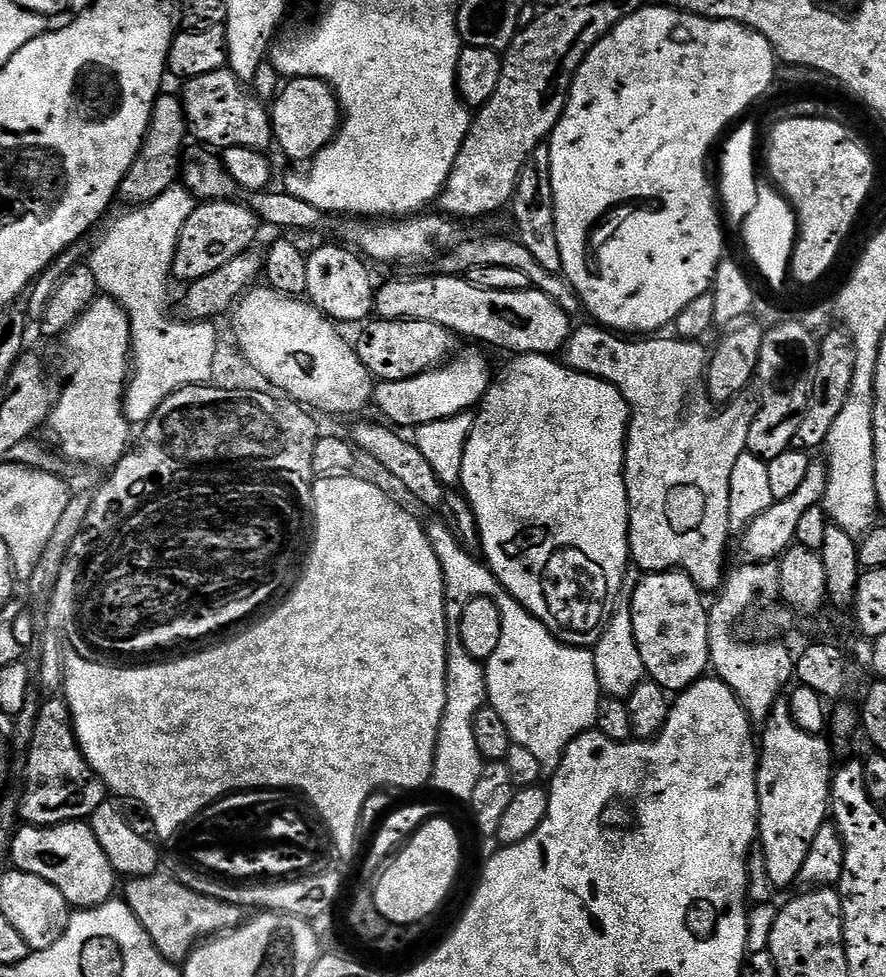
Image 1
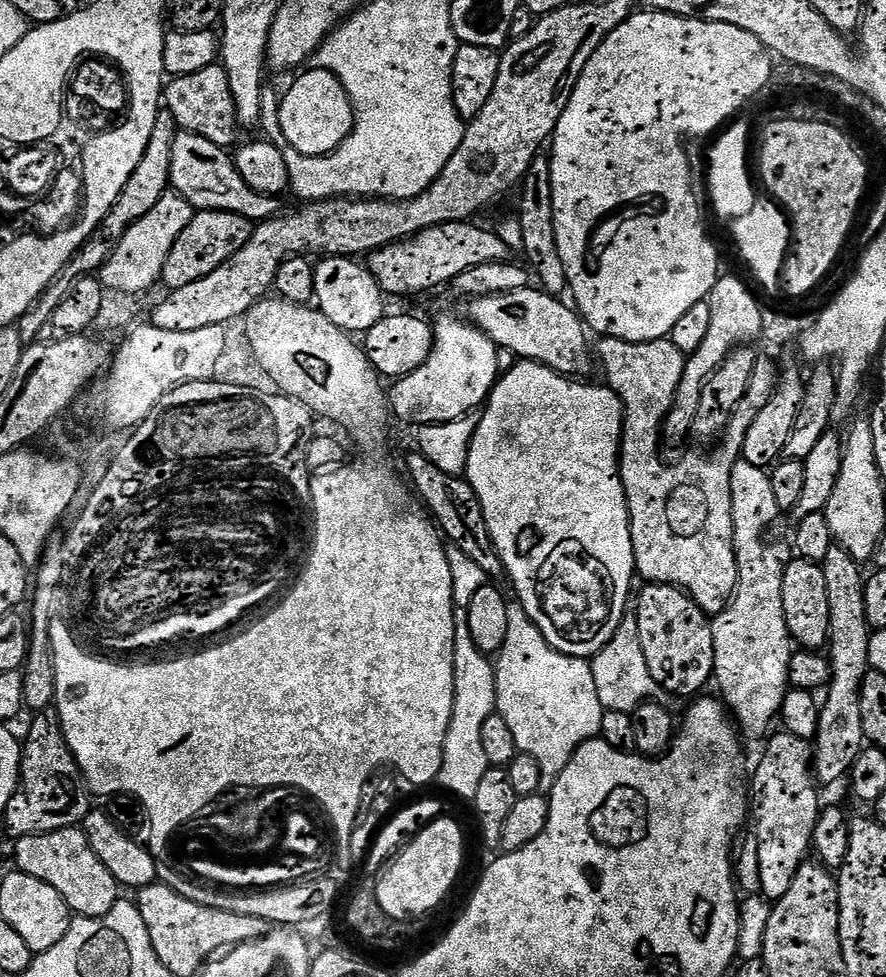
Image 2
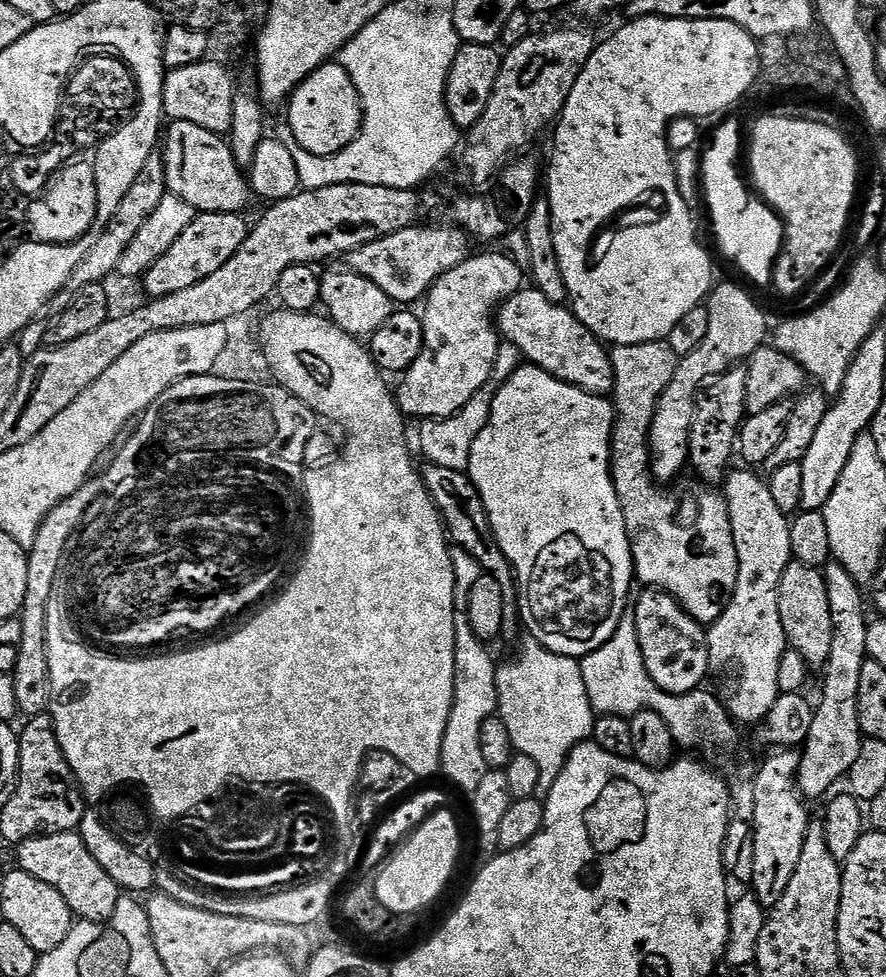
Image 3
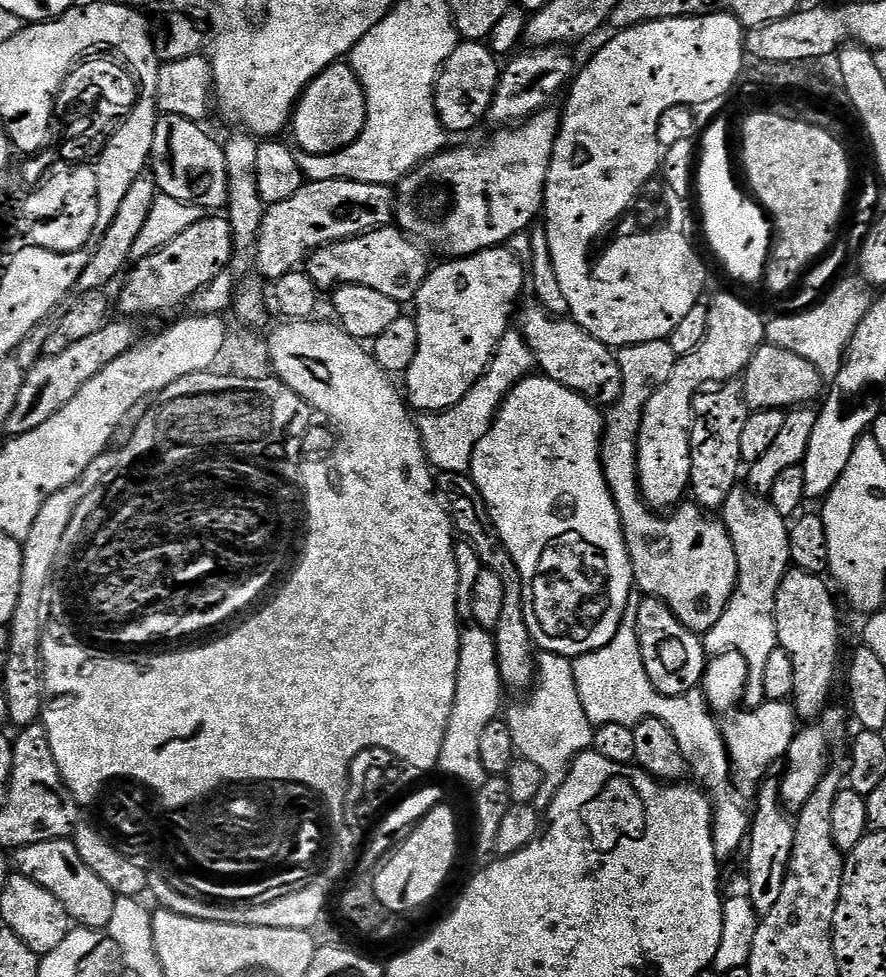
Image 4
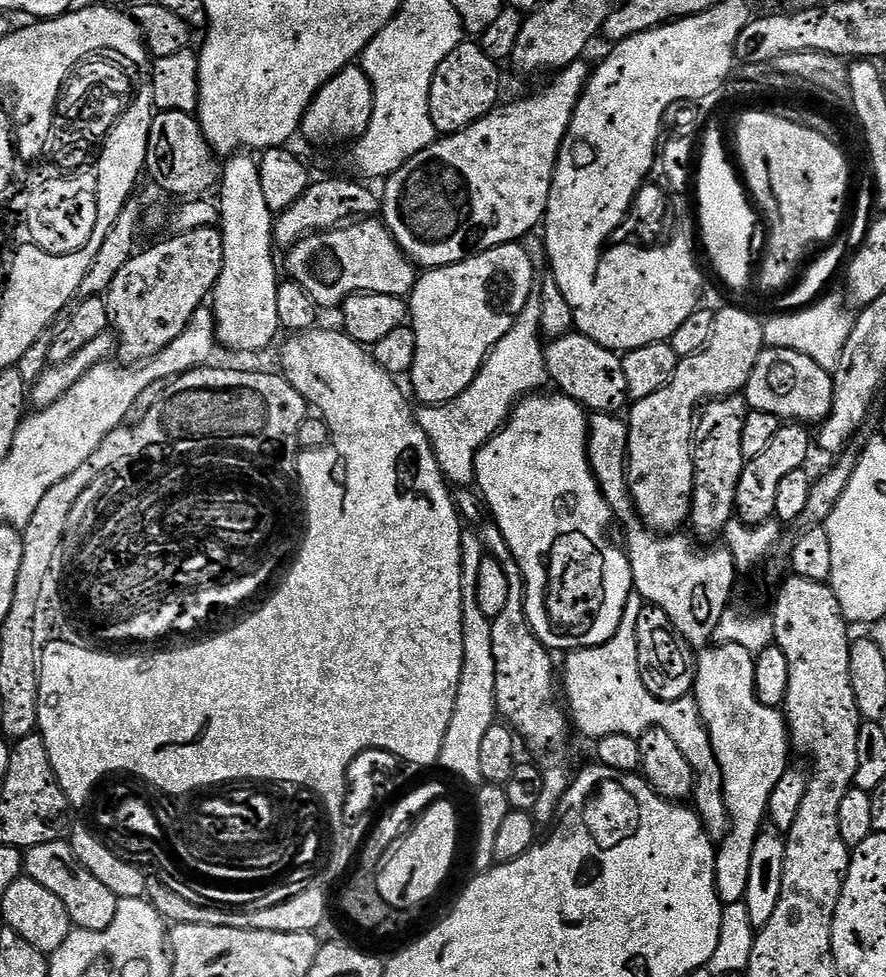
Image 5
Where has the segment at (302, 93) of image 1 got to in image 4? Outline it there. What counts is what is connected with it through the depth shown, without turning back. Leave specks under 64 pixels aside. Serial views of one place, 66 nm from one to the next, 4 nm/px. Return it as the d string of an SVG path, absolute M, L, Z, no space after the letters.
M337 62L331 64L322 74L318 74L318 78L314 78L308 89L300 95L300 101L297 102L296 111L290 121L290 133L292 132L293 138L296 139L295 147L301 153L309 156L329 156L350 147L364 133L367 117L368 103L360 79L354 74L351 63Z

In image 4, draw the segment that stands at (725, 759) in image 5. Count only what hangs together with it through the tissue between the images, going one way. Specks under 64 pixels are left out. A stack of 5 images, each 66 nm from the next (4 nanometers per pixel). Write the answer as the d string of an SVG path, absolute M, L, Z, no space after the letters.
M727 652L707 661L702 691L720 721L728 757L732 759L732 782L741 795L752 798L769 779L768 771L788 755L790 742L794 742L798 731L798 717L788 700L770 700L756 708L743 707L747 685L748 663L742 654Z

